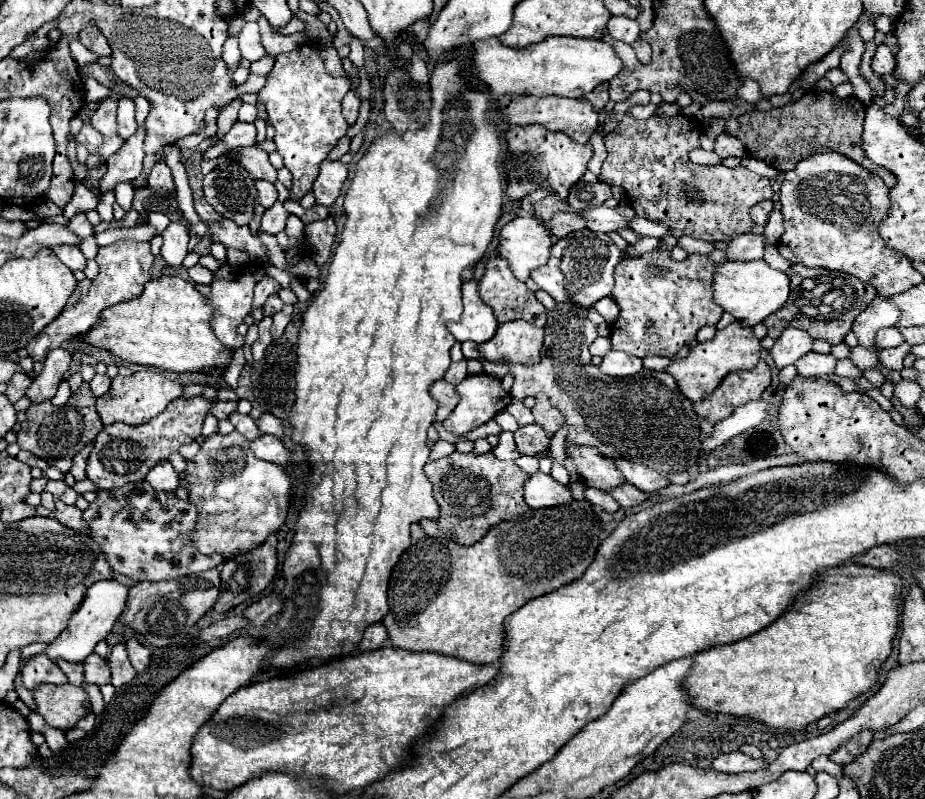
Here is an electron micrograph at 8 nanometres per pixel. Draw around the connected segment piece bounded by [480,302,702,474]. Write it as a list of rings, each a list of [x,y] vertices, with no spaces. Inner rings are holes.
[[[562,302],[548,310],[546,322],[546,336],[540,350],[540,362],[534,366],[520,366],[520,364],[492,364],[480,360],[486,374],[502,378],[504,374],[512,372],[516,376],[516,388],[512,388],[512,396],[524,400],[526,396],[546,394],[550,404],[562,412],[568,422],[568,438],[576,444],[592,446],[600,450],[600,454],[608,458],[624,458],[624,460],[640,460],[640,464],[650,466],[656,472],[672,474],[672,472],[686,472],[692,466],[698,466],[702,458],[702,434],[698,416],[692,408],[692,402],[680,394],[676,388],[676,380],[666,372],[652,372],[640,370],[636,376],[630,378],[612,378],[604,376],[598,366],[590,362],[590,344],[598,336],[598,326],[588,320],[588,308]]]

